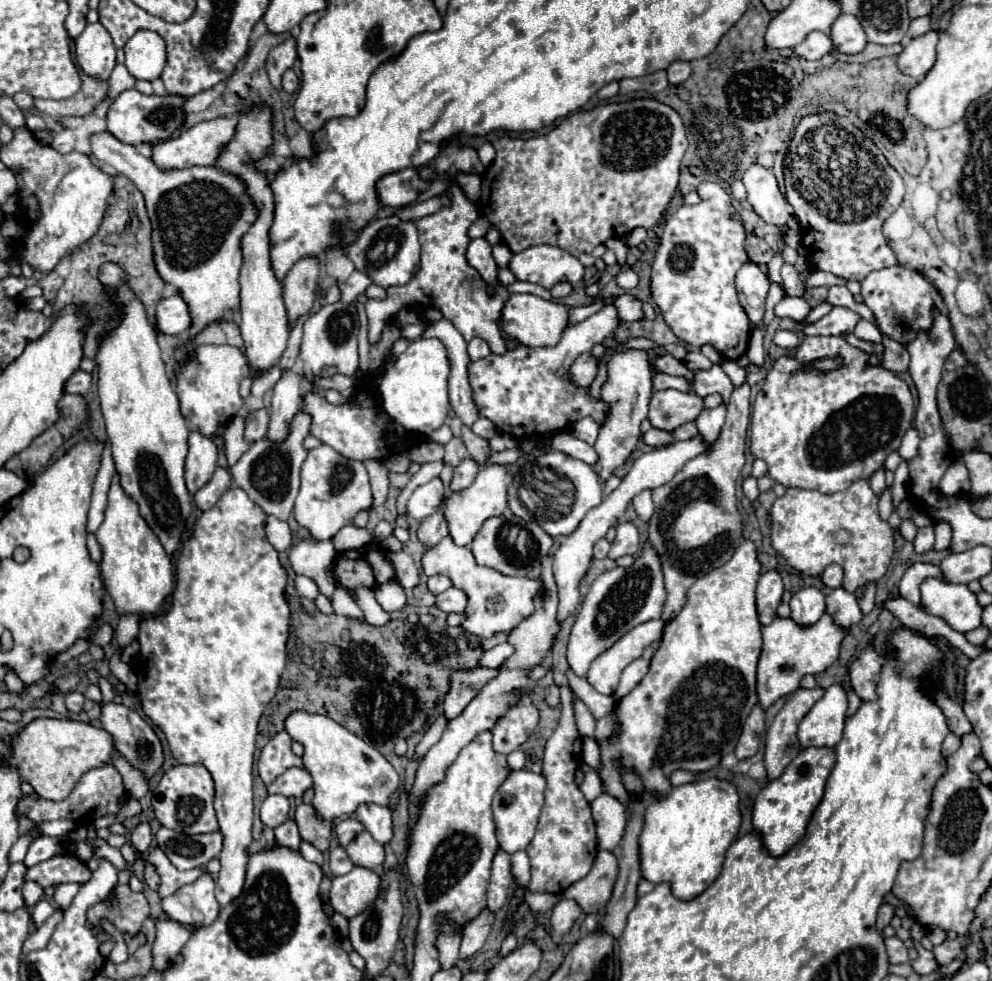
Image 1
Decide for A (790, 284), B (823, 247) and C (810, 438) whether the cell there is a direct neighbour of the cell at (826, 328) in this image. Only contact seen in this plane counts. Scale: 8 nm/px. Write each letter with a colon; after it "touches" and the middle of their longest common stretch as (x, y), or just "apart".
A: apart
B: apart
C: touches (823, 335)

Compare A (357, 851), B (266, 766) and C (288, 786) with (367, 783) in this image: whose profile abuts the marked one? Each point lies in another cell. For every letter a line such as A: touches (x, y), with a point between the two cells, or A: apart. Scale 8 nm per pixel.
A: apart
B: touches (288, 734)
C: touches (310, 776)

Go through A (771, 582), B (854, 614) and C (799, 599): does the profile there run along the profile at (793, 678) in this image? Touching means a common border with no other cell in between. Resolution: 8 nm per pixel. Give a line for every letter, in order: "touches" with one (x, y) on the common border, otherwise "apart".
A: touches (770, 622)
B: touches (834, 622)
C: touches (805, 626)

